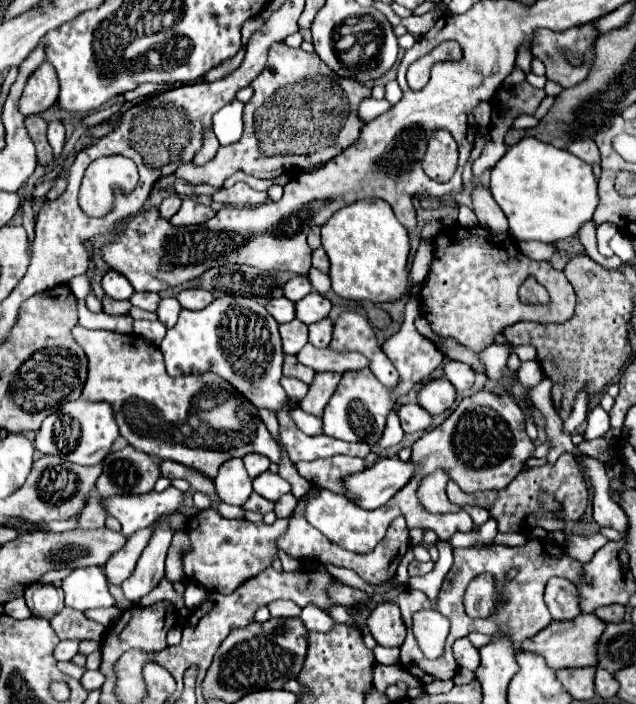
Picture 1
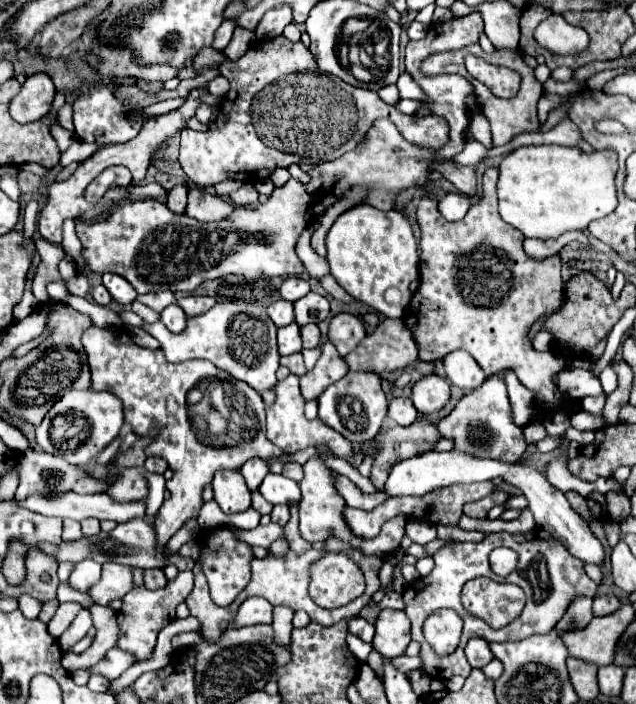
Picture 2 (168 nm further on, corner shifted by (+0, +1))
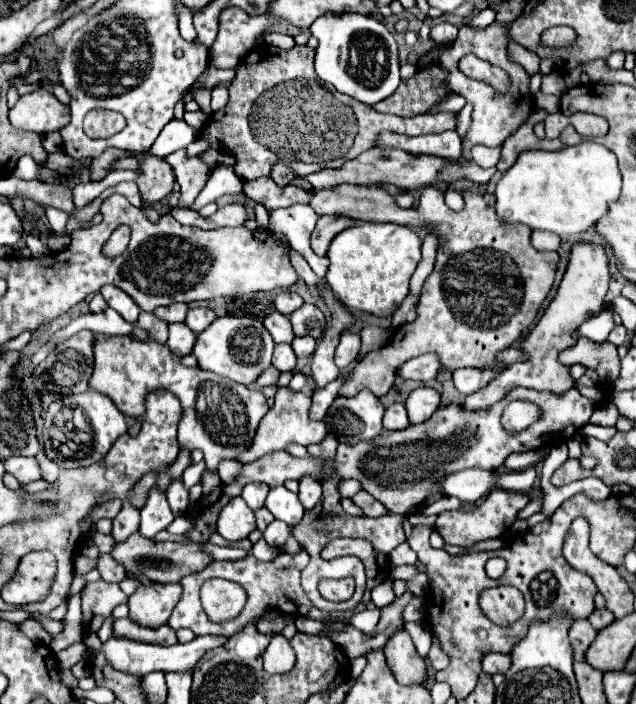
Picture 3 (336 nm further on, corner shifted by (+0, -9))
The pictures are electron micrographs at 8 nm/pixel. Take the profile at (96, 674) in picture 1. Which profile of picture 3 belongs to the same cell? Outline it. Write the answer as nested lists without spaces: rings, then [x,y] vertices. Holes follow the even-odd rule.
[[[88,633],[84,635],[84,643],[88,647],[102,649],[106,659],[112,663],[112,667],[128,671],[132,675],[146,675],[152,671],[186,671],[186,669],[192,669],[198,663],[198,659],[204,655],[204,651],[216,649],[216,647],[224,645],[226,641],[228,641],[228,637],[222,637],[222,635],[204,635],[204,637],[196,637],[192,643],[186,643],[186,645],[174,643],[170,647],[164,647],[164,645],[132,641],[128,637],[116,637],[116,635],[112,635],[106,643],[100,643],[100,639],[96,635],[88,635]]]

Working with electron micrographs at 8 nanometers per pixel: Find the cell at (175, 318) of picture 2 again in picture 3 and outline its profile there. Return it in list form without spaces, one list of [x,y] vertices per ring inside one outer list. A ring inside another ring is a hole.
[[[172,323],[170,325],[170,337],[168,337],[168,347],[174,355],[184,357],[190,355],[196,343],[196,335],[184,325],[184,323]]]

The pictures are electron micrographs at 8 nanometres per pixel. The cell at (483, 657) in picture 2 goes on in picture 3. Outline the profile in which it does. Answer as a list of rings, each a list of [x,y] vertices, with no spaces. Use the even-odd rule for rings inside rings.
[[[488,653],[482,659],[482,669],[490,675],[494,673],[506,673],[512,665],[512,657],[510,655],[502,655],[502,653]]]

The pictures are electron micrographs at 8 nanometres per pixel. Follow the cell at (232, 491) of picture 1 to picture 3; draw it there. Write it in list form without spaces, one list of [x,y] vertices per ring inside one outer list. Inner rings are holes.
[[[242,497],[232,499],[232,503],[228,503],[224,511],[220,511],[218,533],[224,539],[240,541],[240,539],[246,539],[254,529],[256,529],[254,511],[244,503]]]

